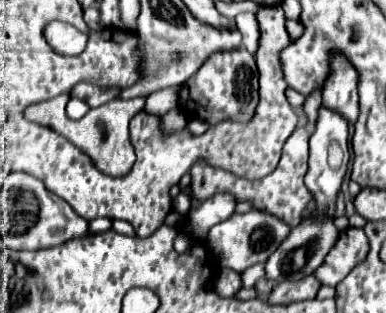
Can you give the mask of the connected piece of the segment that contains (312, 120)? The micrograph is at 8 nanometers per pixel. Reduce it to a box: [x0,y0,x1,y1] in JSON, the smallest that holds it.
[304,90,320,130]

